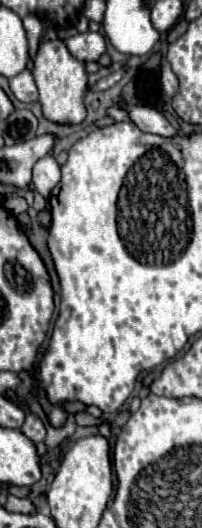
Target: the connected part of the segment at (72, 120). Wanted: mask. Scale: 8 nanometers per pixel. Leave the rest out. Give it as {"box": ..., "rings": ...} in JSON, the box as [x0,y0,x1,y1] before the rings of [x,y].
{"box":[35,40,87,124],"rings":[[[61,40],[43,42],[39,46],[35,66],[35,84],[39,88],[39,102],[43,106],[43,116],[55,124],[81,124],[87,118],[85,94],[87,94],[87,72],[85,66],[73,58]]]}

